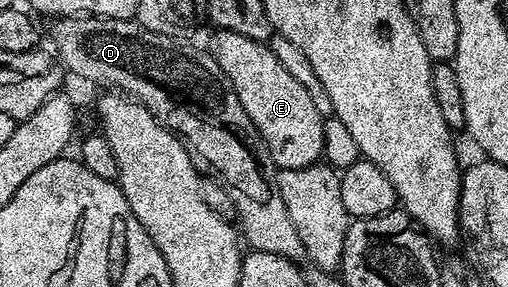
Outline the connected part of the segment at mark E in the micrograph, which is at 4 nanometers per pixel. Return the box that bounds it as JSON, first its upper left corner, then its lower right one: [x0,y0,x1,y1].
[209,28,325,170]

